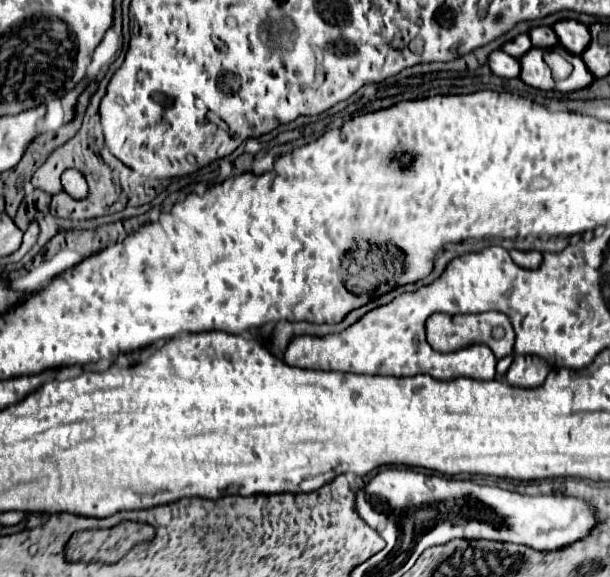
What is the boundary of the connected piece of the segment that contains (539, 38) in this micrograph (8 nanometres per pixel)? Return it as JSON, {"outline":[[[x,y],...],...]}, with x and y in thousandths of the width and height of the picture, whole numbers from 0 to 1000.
{"outline":[[[884,45],[884,49],[874,49],[870,55],[867,55],[867,62],[870,62],[870,73],[874,73],[874,80],[877,83],[910,83],[913,76],[916,76],[916,66],[913,66],[913,59],[907,55],[907,49],[900,49],[900,45]]]}

